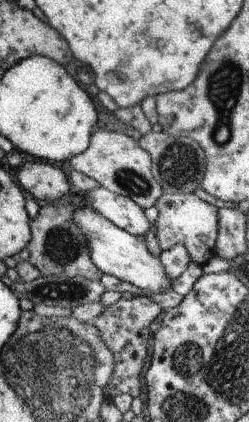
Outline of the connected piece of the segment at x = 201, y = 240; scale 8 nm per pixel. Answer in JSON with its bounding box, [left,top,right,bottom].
[153,193,218,267]

